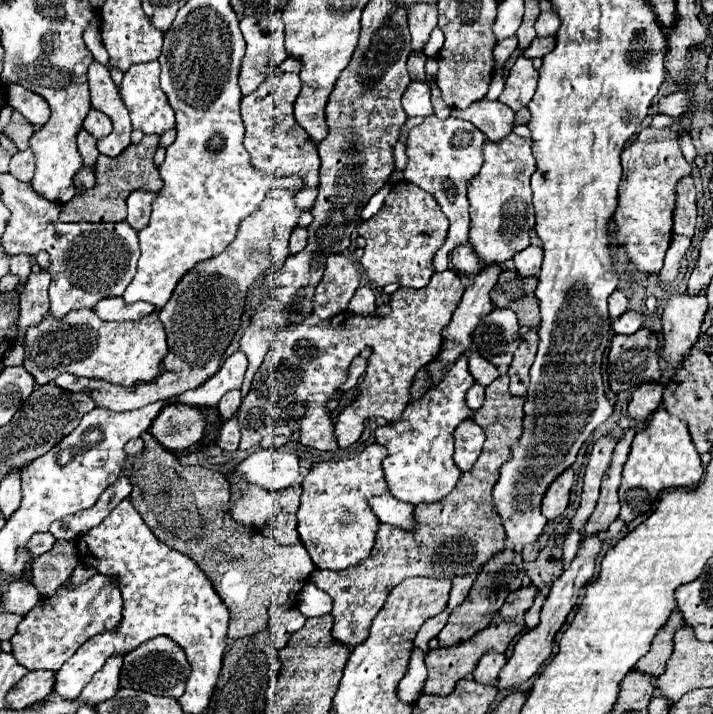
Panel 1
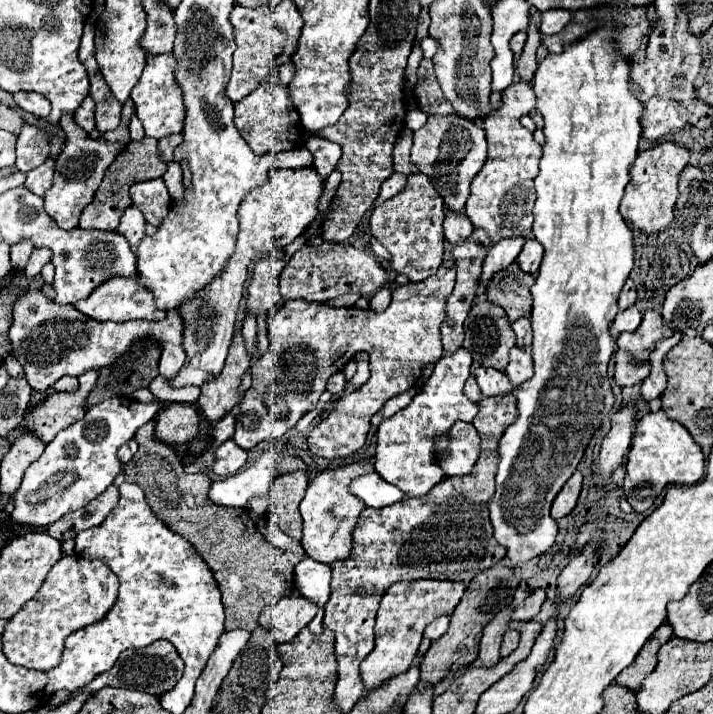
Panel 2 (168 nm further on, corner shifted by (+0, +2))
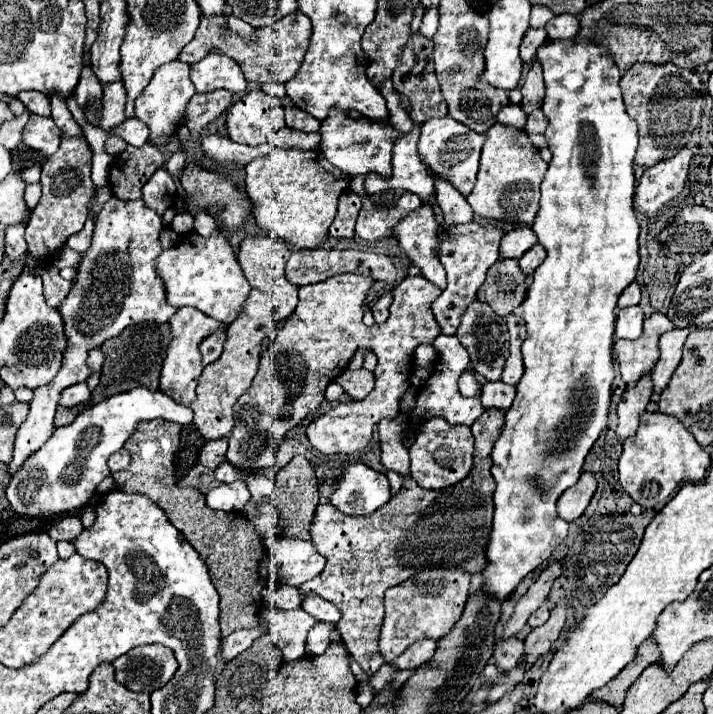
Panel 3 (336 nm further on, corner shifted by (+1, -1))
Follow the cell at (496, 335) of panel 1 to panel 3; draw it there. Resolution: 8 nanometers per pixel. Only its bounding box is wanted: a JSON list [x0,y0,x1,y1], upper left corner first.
[456,301,510,381]

